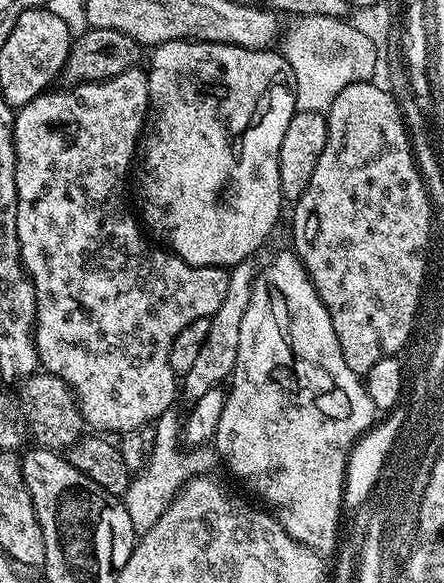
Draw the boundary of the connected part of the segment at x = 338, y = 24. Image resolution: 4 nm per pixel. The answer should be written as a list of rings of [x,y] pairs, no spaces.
[[[303,16],[290,22],[293,23],[284,31],[279,50],[285,55],[293,82],[299,87],[295,94],[297,110],[328,111],[329,105],[335,96],[339,96],[339,92],[343,92],[343,88],[356,82],[368,82],[374,77],[377,62],[379,66],[379,46],[359,27],[352,26],[349,20],[331,16]]]

